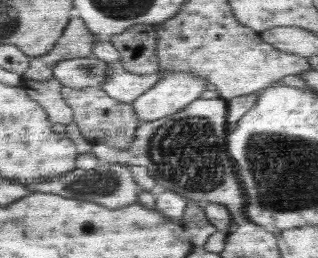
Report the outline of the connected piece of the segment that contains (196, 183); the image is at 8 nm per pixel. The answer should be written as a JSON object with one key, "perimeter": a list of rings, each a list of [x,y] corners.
{"perimeter":[[[223,98],[196,99],[168,118],[141,122],[135,139],[127,149],[115,149],[108,144],[93,144],[92,154],[99,159],[119,165],[147,167],[157,185],[174,191],[188,201],[225,206],[234,223],[247,221],[247,198],[237,179],[236,167],[227,153],[227,100]]]}

